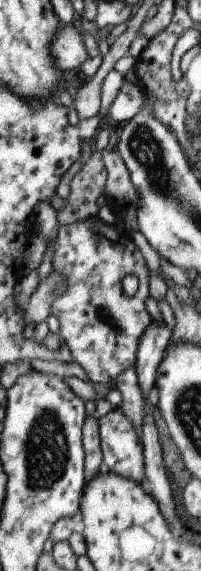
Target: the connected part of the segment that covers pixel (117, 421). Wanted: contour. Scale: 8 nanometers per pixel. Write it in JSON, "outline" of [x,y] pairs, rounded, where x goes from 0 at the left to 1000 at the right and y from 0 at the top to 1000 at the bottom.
{"outline":[[[597,713],[493,730],[488,741],[517,821],[711,846],[721,797],[667,744]]]}

